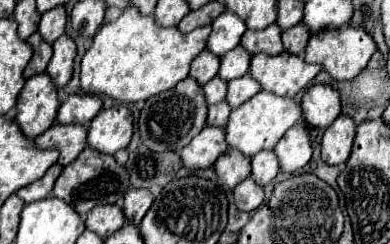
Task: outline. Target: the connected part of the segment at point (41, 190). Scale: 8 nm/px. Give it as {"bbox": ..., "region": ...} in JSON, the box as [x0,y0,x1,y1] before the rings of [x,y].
{"bbox":[17,163,61,203],"region":[[[55,163],[55,165],[43,175],[43,179],[31,183],[29,187],[19,189],[19,191],[17,191],[17,197],[21,197],[25,203],[33,203],[33,201],[39,201],[39,199],[43,199],[43,197],[49,197],[49,195],[51,195],[51,189],[53,189],[53,183],[55,183],[55,179],[59,177],[59,173],[61,173],[61,165]]]}

